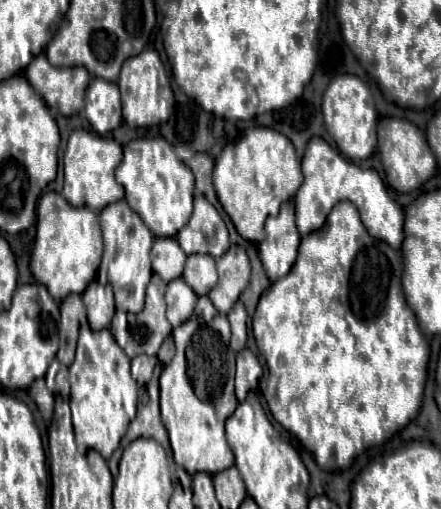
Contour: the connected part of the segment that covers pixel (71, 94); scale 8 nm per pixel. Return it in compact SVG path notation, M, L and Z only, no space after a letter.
M41 53L25 69L25 77L31 87L47 101L47 105L57 107L61 115L69 117L83 111L85 91L89 85L87 69L55 67Z

